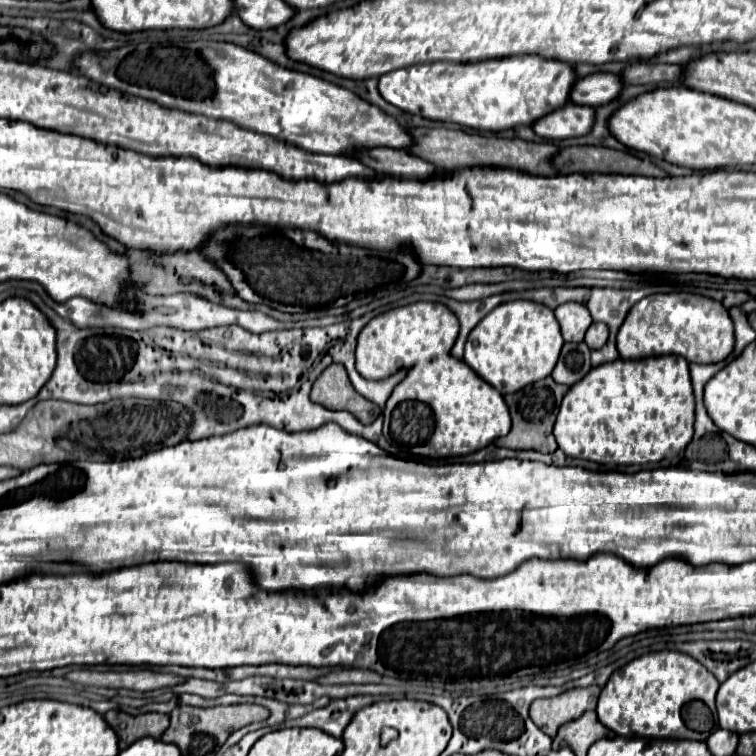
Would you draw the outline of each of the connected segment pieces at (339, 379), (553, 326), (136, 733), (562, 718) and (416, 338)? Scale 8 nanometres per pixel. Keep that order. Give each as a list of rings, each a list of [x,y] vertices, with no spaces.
[[[332,363],[320,375],[320,379],[316,379],[312,393],[310,393],[310,399],[314,403],[328,407],[328,409],[350,411],[364,425],[372,423],[382,413],[382,409],[378,405],[374,405],[372,401],[368,401],[366,397],[356,393],[356,389],[352,387],[352,383],[348,379],[344,365],[340,365],[340,363]]]
[[[516,299],[498,305],[468,335],[464,361],[502,395],[514,393],[534,381],[548,377],[564,345],[554,311],[542,303]]]
[[[108,711],[104,715],[108,725],[118,733],[120,737],[120,749],[130,747],[134,741],[142,737],[154,737],[160,739],[162,733],[170,725],[170,717],[162,713],[144,713],[144,715],[128,715],[124,711]]]
[[[598,685],[576,687],[552,699],[536,699],[530,707],[530,719],[550,737],[556,737],[560,725],[578,719],[584,711],[596,709],[600,695]]]
[[[418,301],[376,315],[358,335],[356,369],[364,379],[386,379],[398,369],[410,369],[418,361],[450,353],[458,337],[458,319],[442,303]]]

